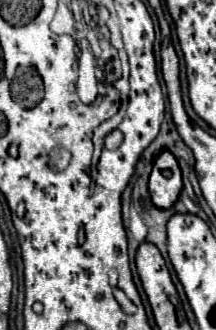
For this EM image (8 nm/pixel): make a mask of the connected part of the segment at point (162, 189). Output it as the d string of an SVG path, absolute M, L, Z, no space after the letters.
M162 150L156 156L152 172L150 172L148 190L150 190L152 202L158 208L170 208L176 202L176 198L182 190L182 174L180 174L180 166L170 150Z

